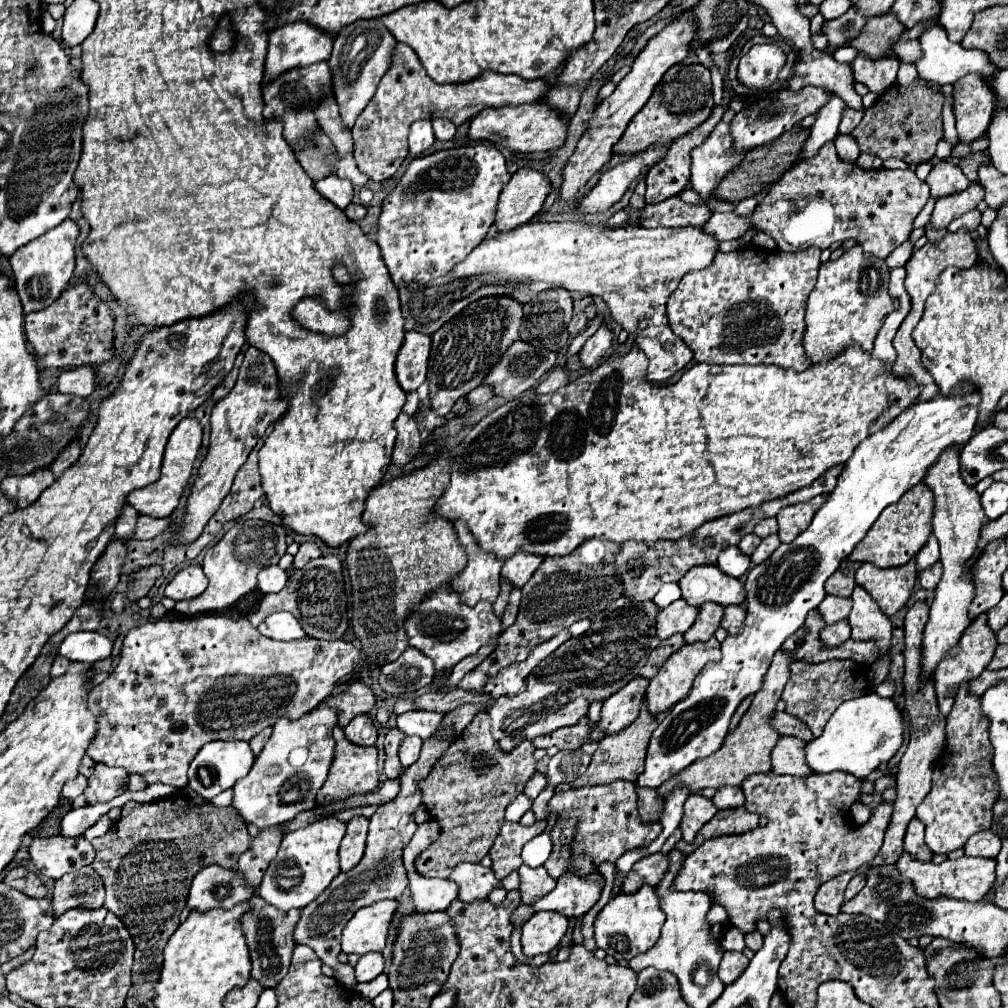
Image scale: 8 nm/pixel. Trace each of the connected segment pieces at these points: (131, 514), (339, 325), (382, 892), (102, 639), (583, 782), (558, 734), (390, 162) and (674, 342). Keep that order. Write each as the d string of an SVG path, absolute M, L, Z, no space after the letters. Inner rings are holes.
M126 504L122 508L122 514L118 516L118 522L116 522L116 538L122 538L122 540L132 540L134 538L134 530L136 530L136 520L138 520L138 512L136 508L132 508L130 504Z
M304 298L300 300L300 304L294 306L292 316L304 326L310 328L314 332L326 332L330 336L338 336L344 334L350 328L350 322L344 314L338 312L330 312L328 308L324 308L320 302L316 302L314 298Z
M488 700L484 704L462 704L460 708L454 708L452 712L448 712L444 716L444 728L440 728L440 736L434 736L432 740L424 740L422 752L420 752L420 758L416 760L416 764L408 766L404 770L404 774L398 778L400 780L400 792L398 792L396 800L390 800L388 804L380 804L376 814L370 818L370 830L368 830L368 838L366 838L366 852L364 852L360 864L356 868L348 870L348 872L340 872L332 880L332 884L316 900L312 900L312 904L308 904L302 910L302 918L300 918L300 922L296 924L296 930L294 930L294 940L298 944L310 946L316 952L316 956L334 970L334 978L344 988L354 990L356 984L358 984L356 978L354 978L354 968L350 964L342 964L338 960L340 934L344 930L344 924L356 914L356 910L360 910L368 904L386 900L386 898L398 898L406 890L408 878L406 878L406 868L402 864L402 850L410 842L412 834L418 828L418 824L414 822L414 810L422 804L420 782L426 780L426 776L430 774L432 766L438 762L442 752L448 750L448 746L472 722L472 718L478 712L488 710L490 704L492 704L492 700ZM444 732L452 732L452 736L448 736L448 740L444 740Z
M74 632L60 646L60 656L86 664L104 660L110 656L110 652L112 640L100 632Z
M644 698L642 700L642 708L638 712L638 718L626 730L618 732L616 736L608 736L608 738L600 740L598 750L594 752L588 770L574 781L574 787L596 786L596 784L608 784L608 782L616 782L616 780L636 782L638 774L644 768L648 740L650 740L652 732L656 730L656 726L660 724L660 720L666 717L666 714L668 712L650 714L648 708L646 708L646 698Z
M584 716L580 724L574 724L572 728L558 728L556 732L548 732L548 736L540 736L534 740L536 748L550 748L556 746L558 750L578 750L582 744L586 744L590 732L590 722Z
M396 44L394 60L390 70L380 80L376 94L358 116L352 138L354 138L354 160L356 166L374 182L382 182L398 170L398 166L408 156L408 128L416 120L434 120L448 118L456 126L474 118L484 108L504 108L504 106L520 106L534 104L550 92L550 84L546 80L524 80L512 74L494 74L482 72L476 80L466 84L436 84L420 64L416 52L410 46Z
M528 222L516 226L508 232L498 232L494 238L478 244L466 260L456 264L452 272L446 276L428 282L428 284L410 284L400 288L402 312L406 316L406 330L416 330L424 334L434 334L440 326L444 326L450 318L454 318L462 308L482 296L512 296L522 304L534 298L538 292L548 288L566 288L580 290L588 296L602 296L608 304L610 314L616 322L620 322L622 330L634 336L634 346L638 346L648 358L648 382L668 380L674 372L682 370L692 360L692 350L670 330L666 324L666 300L676 290L680 278L694 268L706 268L714 252L718 250L718 242L704 234L700 228L684 226L684 228L642 228L634 224L624 224L618 228L596 228L582 222Z

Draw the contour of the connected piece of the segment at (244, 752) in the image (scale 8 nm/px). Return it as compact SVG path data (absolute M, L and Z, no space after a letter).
M220 740L208 742L200 748L200 752L190 762L188 784L198 796L202 796L204 800L212 800L216 794L232 788L238 778L248 774L248 770L252 768L252 762L254 762L254 754L252 754L248 742L242 742L242 740L236 740L236 742L220 742Z

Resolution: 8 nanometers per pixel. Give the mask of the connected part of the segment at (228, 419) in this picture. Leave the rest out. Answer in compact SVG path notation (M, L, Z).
M250 346L244 354L244 362L242 362L236 386L230 390L226 398L216 402L212 410L212 416L210 416L212 434L210 434L208 456L198 470L198 478L188 498L186 518L180 524L182 526L180 538L176 542L192 542L200 536L204 524L212 518L212 514L228 494L234 482L234 476L240 470L240 466L246 462L250 450L264 436L266 428L282 416L286 406L288 404L278 394L278 378L276 378L274 362L270 360L268 354Z

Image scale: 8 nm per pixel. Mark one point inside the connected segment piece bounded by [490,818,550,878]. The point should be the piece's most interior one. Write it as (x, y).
(505, 854)

